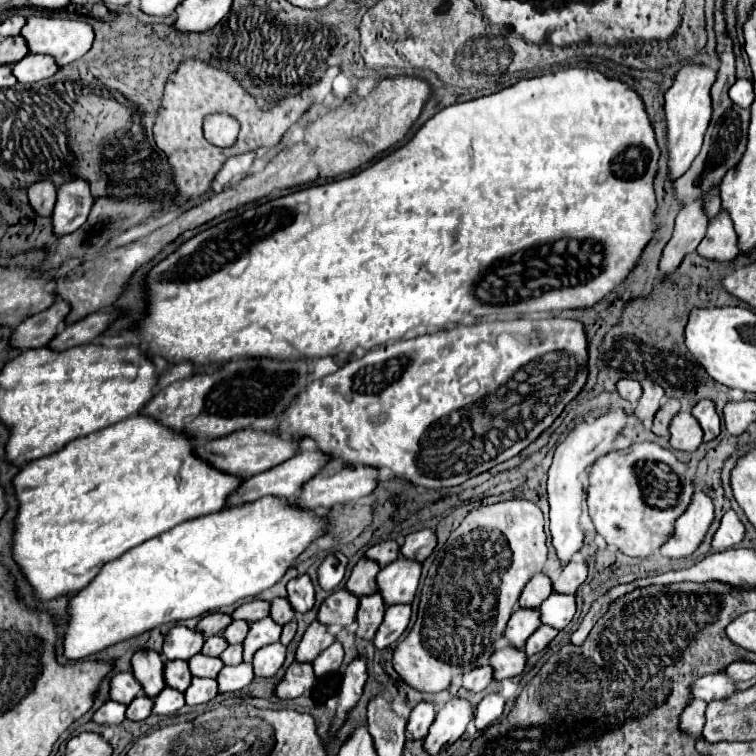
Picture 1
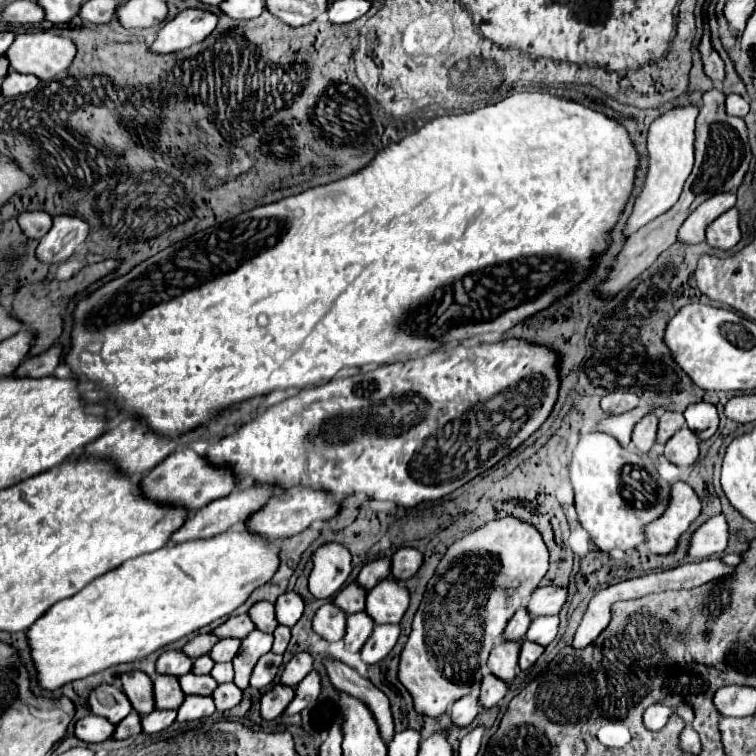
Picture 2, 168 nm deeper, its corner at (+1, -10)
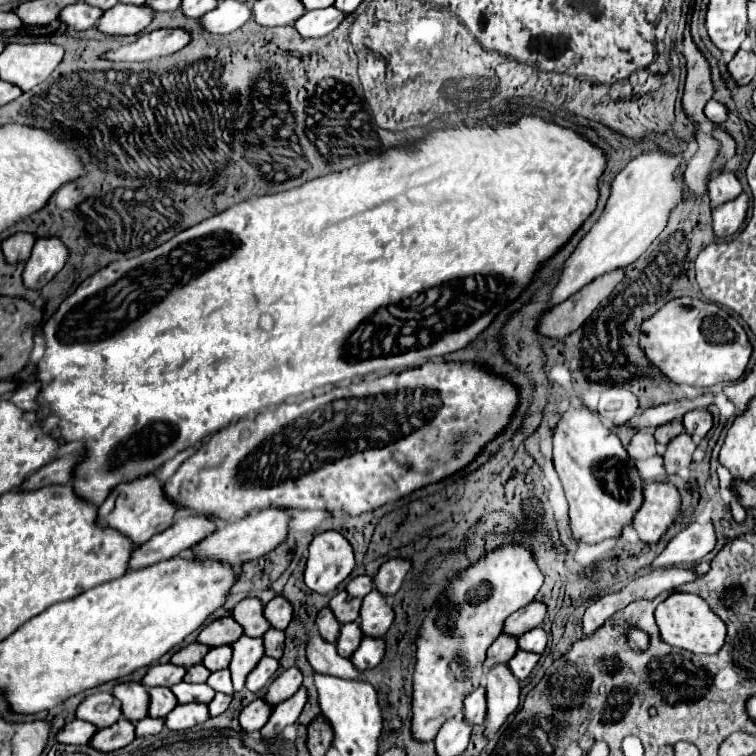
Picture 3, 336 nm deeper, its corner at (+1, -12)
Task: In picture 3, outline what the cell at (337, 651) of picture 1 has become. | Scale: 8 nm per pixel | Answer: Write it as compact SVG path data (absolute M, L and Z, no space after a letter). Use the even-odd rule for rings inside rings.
M301 686L291 698L287 698L285 702L281 702L273 708L269 722L261 728L263 738L271 738L271 736L279 734L285 726L293 724L299 718L305 704L307 704L307 688Z

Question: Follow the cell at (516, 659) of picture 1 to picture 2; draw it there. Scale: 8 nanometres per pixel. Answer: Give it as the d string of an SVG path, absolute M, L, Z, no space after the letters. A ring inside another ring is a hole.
M485 674L483 680L481 680L481 692L479 692L479 706L489 710L493 708L499 700L503 700L507 694L507 686L499 680L499 678L493 678L493 674Z

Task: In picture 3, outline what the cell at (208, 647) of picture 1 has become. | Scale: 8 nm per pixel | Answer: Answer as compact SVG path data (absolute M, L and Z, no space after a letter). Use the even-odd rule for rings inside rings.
M195 664L195 666L191 666L189 670L187 670L187 674L185 674L185 682L205 682L207 678L209 678L209 670L203 666L203 664Z

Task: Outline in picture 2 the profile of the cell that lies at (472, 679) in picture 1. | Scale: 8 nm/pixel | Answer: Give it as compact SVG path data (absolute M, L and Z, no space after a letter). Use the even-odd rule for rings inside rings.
M465 696L461 702L455 702L451 708L451 722L457 728L469 726L477 716L477 696Z

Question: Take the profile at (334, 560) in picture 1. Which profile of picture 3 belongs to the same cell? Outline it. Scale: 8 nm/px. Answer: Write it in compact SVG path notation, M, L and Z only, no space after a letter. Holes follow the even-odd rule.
M323 532L309 544L305 584L317 594L329 594L355 570L351 544L339 532Z

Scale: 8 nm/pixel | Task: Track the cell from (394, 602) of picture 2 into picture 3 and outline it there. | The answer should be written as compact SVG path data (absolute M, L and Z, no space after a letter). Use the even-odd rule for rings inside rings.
M375 588L363 598L359 624L363 634L367 636L385 636L389 626L393 624L395 612L385 596L375 592Z

